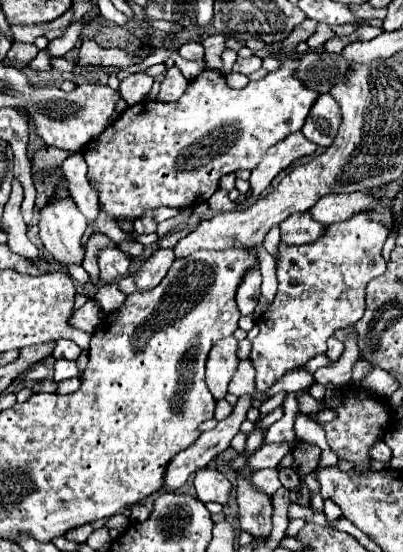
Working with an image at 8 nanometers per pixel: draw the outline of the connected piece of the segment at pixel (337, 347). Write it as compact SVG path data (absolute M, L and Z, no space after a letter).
M332 334L332 336L328 338L328 352L326 352L326 354L330 356L330 360L332 360L332 362L336 362L336 360L340 358L340 354L342 354L342 352L344 352L344 344L342 344L340 340L336 340L336 338L334 338L334 334Z

